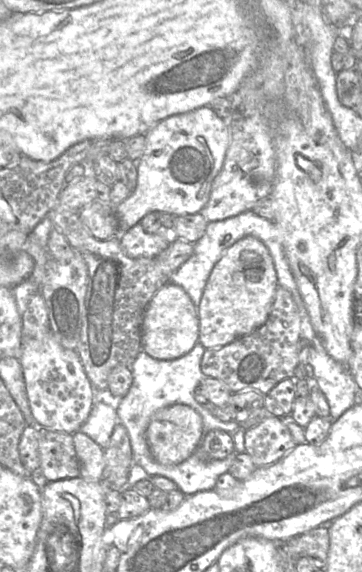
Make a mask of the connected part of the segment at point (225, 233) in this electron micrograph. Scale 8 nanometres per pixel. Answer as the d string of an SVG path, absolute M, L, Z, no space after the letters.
M246 211L225 220L209 222L203 237L193 244L194 250L191 257L172 274L169 282L182 287L198 308L215 265L227 249L240 239L246 236L258 238L257 235L243 235L243 233L246 226L257 227L260 226L259 224L269 224L269 220L252 211Z

